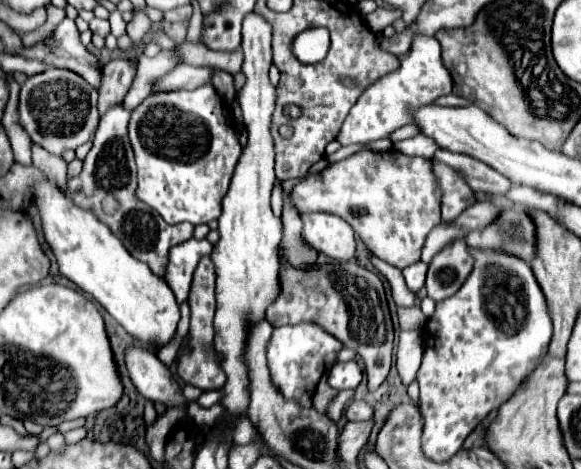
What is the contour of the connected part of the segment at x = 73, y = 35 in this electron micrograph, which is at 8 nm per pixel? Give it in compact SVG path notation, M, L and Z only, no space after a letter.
M63 19L45 39L45 43L37 43L29 49L21 47L17 55L37 59L47 67L69 69L81 75L91 87L101 87L101 63L87 47L83 47L79 39L79 29L71 19Z

